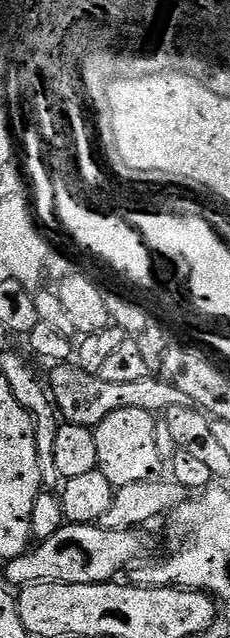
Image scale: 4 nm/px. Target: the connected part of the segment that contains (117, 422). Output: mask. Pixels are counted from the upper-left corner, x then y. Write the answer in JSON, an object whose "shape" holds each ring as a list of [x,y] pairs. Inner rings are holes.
{"shape":[[[117,410],[109,414],[101,423],[96,424],[93,431],[97,442],[97,469],[116,489],[130,486],[133,482],[145,482],[156,475],[165,461],[157,454],[156,417],[145,410]]]}

